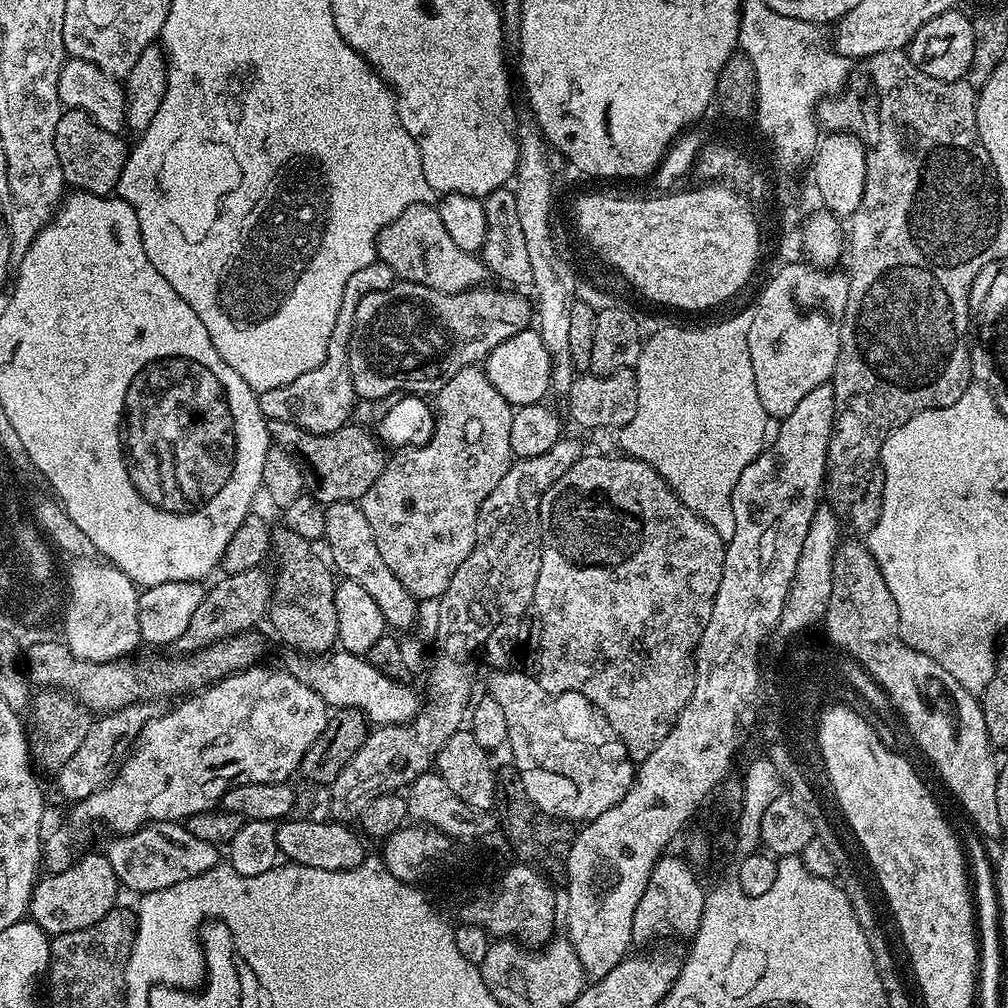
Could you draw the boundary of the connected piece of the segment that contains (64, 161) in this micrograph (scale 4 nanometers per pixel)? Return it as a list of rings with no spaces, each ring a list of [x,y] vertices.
[[[69,108],[61,111],[58,118],[58,126],[54,130],[54,150],[58,163],[62,168],[65,185],[69,189],[78,192],[89,192],[95,196],[106,196],[117,191],[120,183],[120,175],[124,169],[124,163],[128,161],[129,145],[120,141],[121,137],[117,133],[110,130],[102,130],[102,126],[98,126],[88,117],[85,112],[77,108]]]

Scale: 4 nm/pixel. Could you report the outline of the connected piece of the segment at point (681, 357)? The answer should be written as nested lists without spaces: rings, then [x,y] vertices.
[[[745,310],[745,312],[738,313],[737,316],[730,317],[729,320],[720,320],[717,324],[706,325],[705,328],[660,328],[649,340],[647,337],[643,341],[640,357],[634,369],[637,378],[637,410],[634,418],[630,418],[627,426],[619,429],[618,432],[618,436],[620,436],[619,451],[623,455],[632,456],[636,460],[644,460],[650,466],[654,466],[654,470],[658,470],[658,474],[668,483],[676,497],[686,506],[690,506],[690,510],[694,510],[694,514],[698,514],[706,523],[714,526],[714,530],[718,530],[718,538],[722,538],[725,542],[734,538],[732,492],[736,489],[738,478],[742,478],[742,470],[746,470],[746,466],[750,466],[750,462],[754,462],[754,458],[758,458],[764,451],[766,447],[764,435],[767,434],[768,424],[770,424],[766,410],[762,410],[762,402],[758,402],[758,386],[754,386],[754,366],[750,366],[748,335],[751,321],[751,311]]]

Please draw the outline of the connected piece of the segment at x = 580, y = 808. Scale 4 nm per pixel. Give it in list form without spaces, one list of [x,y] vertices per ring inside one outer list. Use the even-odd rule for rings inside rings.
[[[493,671],[487,695],[495,698],[506,714],[507,747],[512,748],[510,760],[520,771],[522,786],[526,786],[530,802],[534,802],[538,810],[546,810],[546,814],[557,816],[559,820],[587,822],[598,818],[598,814],[606,814],[610,806],[626,798],[636,778],[636,768],[629,760],[626,746],[618,738],[614,726],[610,726],[604,715],[582,694],[563,692],[549,696],[546,690],[542,690],[535,675],[512,671]]]

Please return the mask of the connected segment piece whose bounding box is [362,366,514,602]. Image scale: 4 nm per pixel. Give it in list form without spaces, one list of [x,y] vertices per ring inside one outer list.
[[[473,366],[458,370],[458,374],[454,374],[454,378],[450,378],[450,382],[446,382],[446,386],[442,386],[442,390],[435,393],[434,400],[436,400],[436,402],[434,401],[435,424],[429,441],[416,448],[407,447],[393,451],[385,459],[382,474],[378,474],[378,482],[374,482],[374,486],[370,486],[370,490],[366,490],[362,501],[366,522],[370,522],[370,530],[374,530],[374,542],[378,546],[378,554],[382,554],[382,562],[386,562],[386,566],[390,566],[394,578],[398,578],[398,582],[402,582],[402,586],[406,586],[408,593],[417,602],[424,599],[440,599],[446,586],[450,586],[450,578],[454,578],[454,570],[458,570],[458,566],[462,566],[462,562],[466,562],[466,558],[470,558],[470,550],[474,550],[476,541],[476,523],[482,502],[486,502],[490,490],[494,490],[494,486],[498,486],[498,482],[502,482],[502,474],[506,474],[506,470],[514,463],[510,450],[510,418],[514,408],[513,405],[506,402],[506,398],[502,398],[502,394],[498,394],[498,390],[494,390],[483,367]]]

